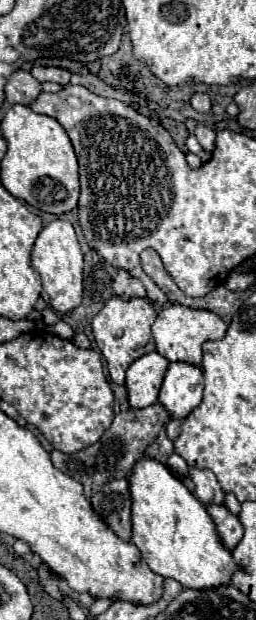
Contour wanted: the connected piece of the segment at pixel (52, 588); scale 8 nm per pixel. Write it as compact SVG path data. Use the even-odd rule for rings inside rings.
M43 562L39 564L37 574L39 574L39 580L41 580L41 584L43 584L45 592L47 592L47 594L51 594L53 598L61 600L61 592L59 592L59 580L61 580L61 576L53 574L53 572L43 564Z

